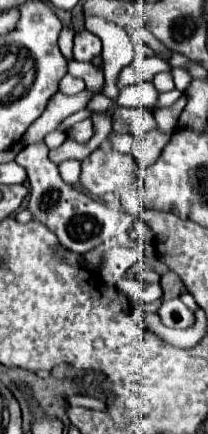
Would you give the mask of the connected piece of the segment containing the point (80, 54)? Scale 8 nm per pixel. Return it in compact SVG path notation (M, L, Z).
M82 31L74 37L73 56L76 61L94 61L102 53L102 41L90 33Z

